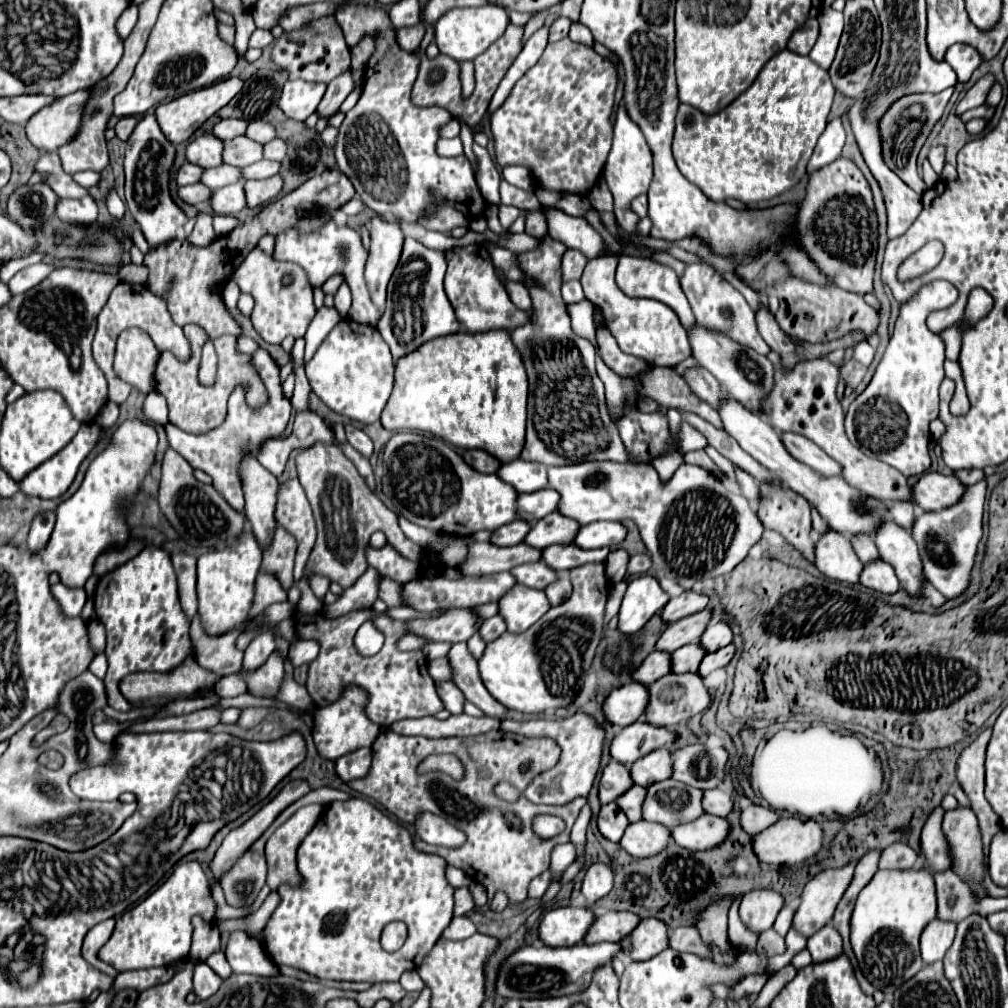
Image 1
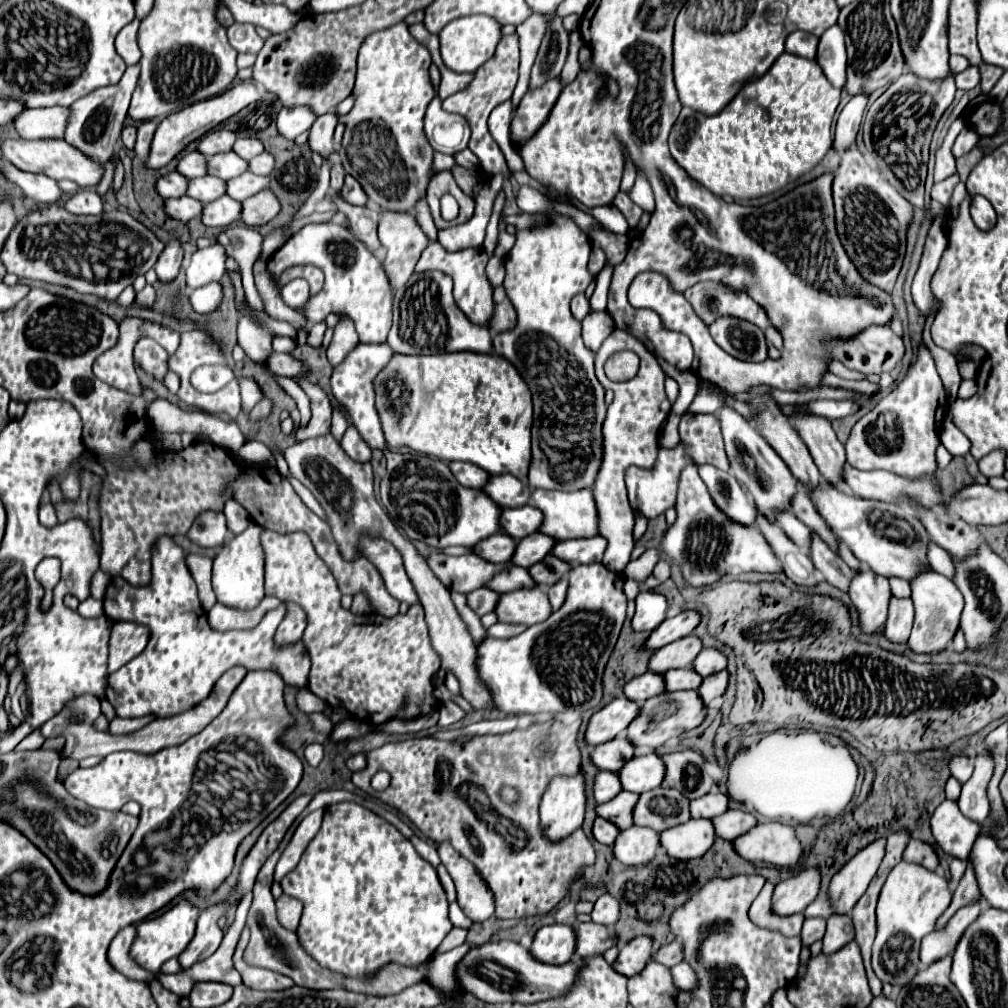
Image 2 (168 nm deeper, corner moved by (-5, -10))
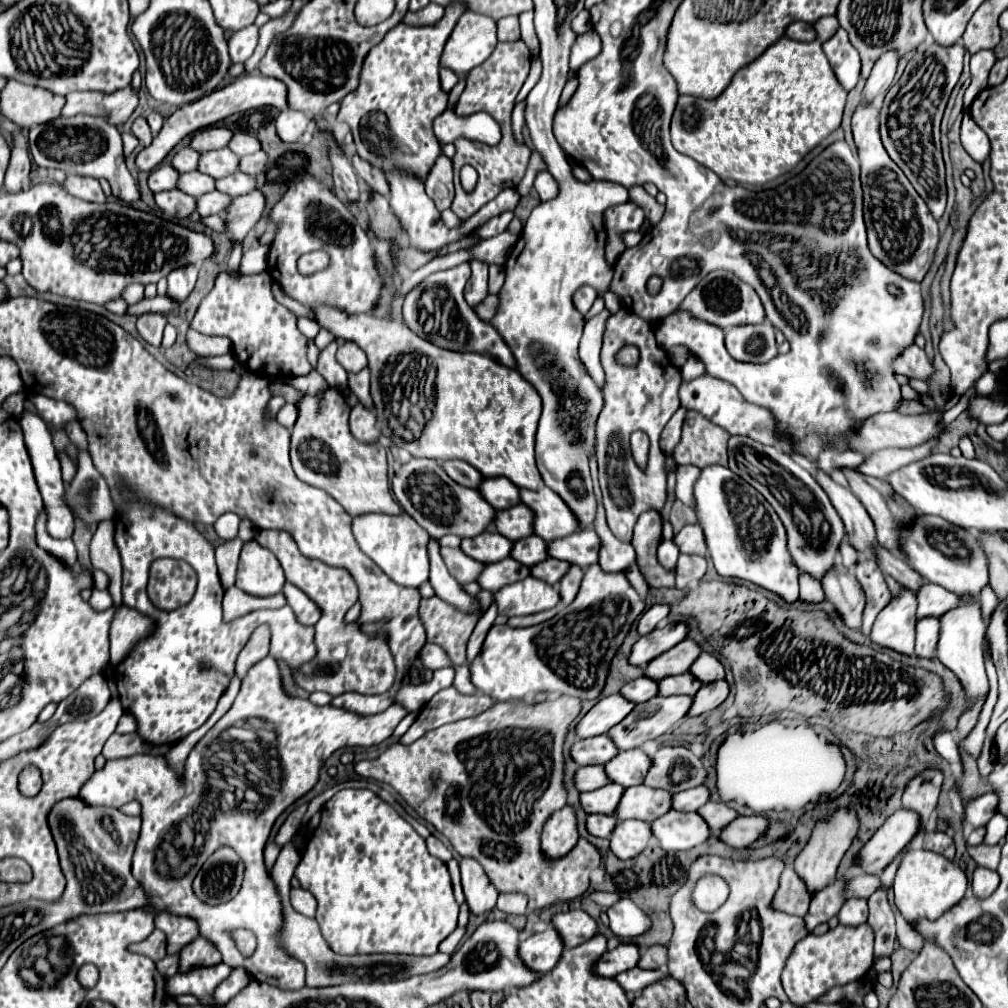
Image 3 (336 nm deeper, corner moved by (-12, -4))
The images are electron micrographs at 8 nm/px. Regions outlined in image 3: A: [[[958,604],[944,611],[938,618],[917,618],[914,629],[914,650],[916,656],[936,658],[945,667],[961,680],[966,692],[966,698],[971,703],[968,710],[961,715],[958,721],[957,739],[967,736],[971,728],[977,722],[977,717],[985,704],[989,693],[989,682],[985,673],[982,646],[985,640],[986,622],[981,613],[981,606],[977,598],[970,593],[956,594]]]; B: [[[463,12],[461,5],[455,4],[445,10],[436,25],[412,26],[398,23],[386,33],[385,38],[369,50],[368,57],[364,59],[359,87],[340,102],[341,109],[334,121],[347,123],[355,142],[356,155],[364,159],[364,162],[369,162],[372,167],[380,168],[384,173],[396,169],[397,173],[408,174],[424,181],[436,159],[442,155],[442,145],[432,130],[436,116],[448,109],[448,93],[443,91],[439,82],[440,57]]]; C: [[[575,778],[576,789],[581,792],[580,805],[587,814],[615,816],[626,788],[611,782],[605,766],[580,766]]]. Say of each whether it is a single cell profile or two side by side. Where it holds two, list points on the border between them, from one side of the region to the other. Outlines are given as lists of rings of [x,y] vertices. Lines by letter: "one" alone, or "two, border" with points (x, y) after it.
A: two, border (938, 618), (938, 633), (934, 648), (934, 655), (936, 657)
B: one
C: two, border (612, 782), (595, 790), (581, 792)

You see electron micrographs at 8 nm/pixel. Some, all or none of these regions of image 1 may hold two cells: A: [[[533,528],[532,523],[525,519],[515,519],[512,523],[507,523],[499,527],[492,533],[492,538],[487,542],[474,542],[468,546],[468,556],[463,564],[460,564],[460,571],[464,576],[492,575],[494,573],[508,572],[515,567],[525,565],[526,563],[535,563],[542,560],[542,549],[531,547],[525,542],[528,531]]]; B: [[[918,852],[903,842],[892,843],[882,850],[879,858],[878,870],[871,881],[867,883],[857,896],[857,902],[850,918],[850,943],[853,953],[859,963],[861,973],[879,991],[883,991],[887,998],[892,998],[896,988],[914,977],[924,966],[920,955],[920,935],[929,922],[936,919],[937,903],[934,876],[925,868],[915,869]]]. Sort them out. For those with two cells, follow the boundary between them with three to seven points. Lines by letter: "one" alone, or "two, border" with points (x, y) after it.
A: two, border (490, 542), (499, 546), (524, 542)
B: two, border (914, 869), (896, 869), (878, 870)

